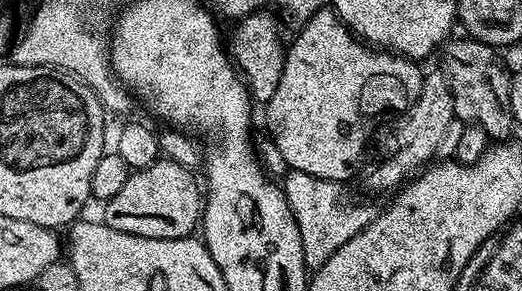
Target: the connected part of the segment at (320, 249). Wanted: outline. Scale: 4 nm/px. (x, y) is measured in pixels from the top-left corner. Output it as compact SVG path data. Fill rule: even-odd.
M289 170L284 177L284 196L290 205L290 213L294 213L294 221L298 221L304 263L310 269L322 266L331 255L338 253L338 249L342 249L342 245L346 245L346 241L350 241L350 237L366 229L366 225L370 225L377 217L378 207L372 203L348 203L347 197L340 192L340 183L293 170Z

